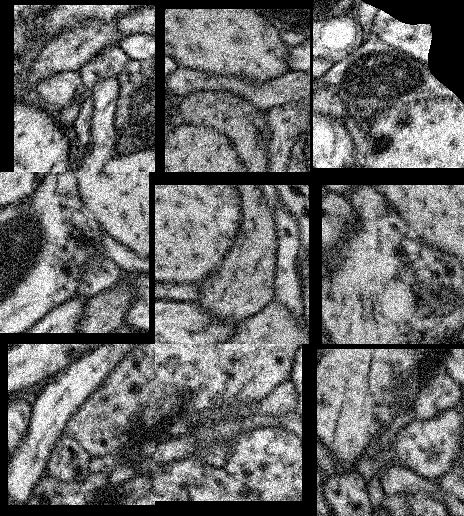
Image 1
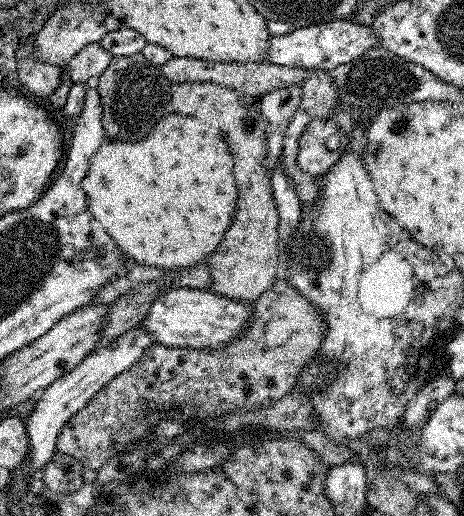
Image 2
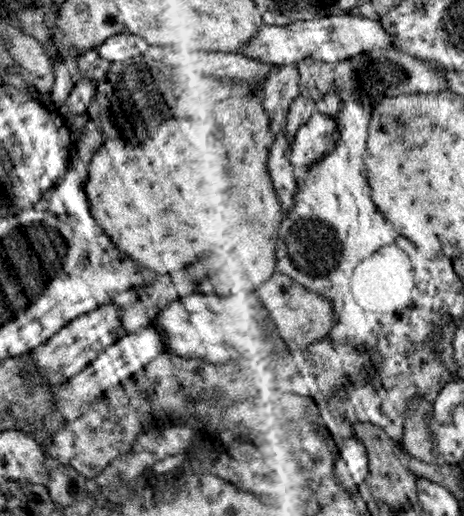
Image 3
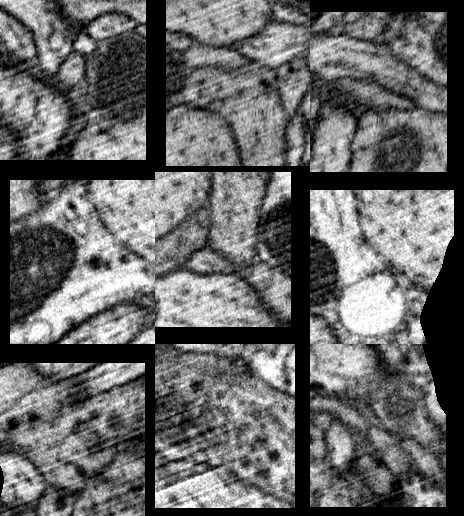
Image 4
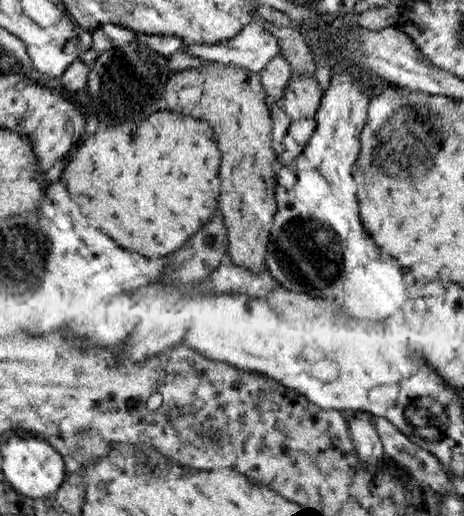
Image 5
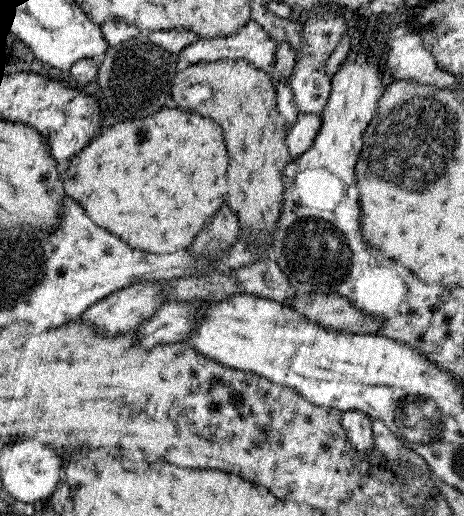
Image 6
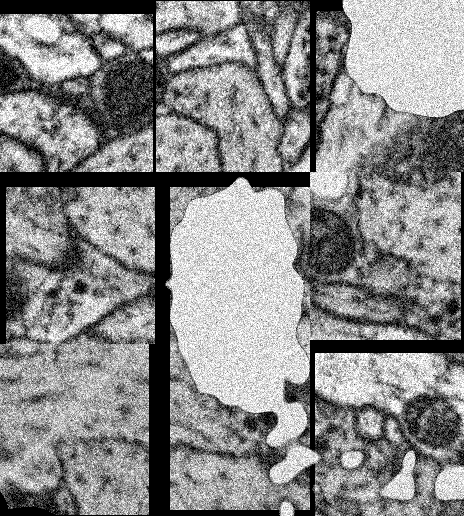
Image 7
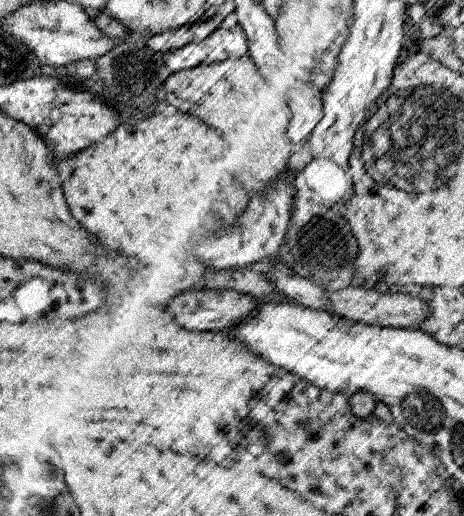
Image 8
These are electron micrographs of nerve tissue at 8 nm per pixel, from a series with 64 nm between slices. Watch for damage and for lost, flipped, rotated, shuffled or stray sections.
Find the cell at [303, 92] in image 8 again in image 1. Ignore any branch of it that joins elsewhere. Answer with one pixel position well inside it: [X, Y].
[322, 141]

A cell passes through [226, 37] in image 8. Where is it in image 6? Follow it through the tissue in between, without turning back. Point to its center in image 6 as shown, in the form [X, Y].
[252, 43]

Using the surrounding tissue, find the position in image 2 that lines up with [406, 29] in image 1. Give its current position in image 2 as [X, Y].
[403, 34]

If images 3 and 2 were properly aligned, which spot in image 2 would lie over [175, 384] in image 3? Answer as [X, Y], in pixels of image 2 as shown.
[173, 378]

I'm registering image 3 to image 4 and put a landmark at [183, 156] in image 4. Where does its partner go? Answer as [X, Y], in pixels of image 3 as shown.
[175, 169]

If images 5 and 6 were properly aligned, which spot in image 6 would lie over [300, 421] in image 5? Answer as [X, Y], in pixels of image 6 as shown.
[293, 421]

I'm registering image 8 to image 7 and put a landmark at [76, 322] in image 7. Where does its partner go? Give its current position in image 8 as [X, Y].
[74, 309]

